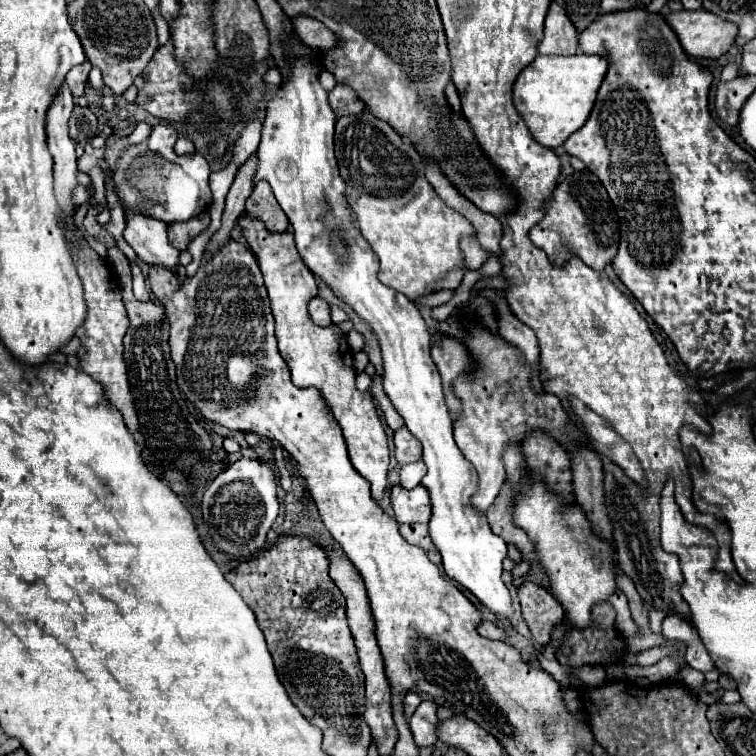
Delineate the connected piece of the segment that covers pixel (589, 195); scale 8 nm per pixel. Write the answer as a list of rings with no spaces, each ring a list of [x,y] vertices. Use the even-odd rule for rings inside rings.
[[[574,171],[572,175],[568,175],[562,183],[556,185],[556,189],[552,191],[552,197],[546,199],[544,211],[546,211],[544,217],[530,229],[530,239],[536,247],[546,251],[546,255],[552,263],[562,265],[572,255],[578,255],[588,267],[602,271],[614,259],[614,255],[618,251],[618,243],[620,243],[620,221],[618,221],[618,215],[614,211],[610,197],[606,195],[604,185],[600,183],[600,179],[594,173]]]

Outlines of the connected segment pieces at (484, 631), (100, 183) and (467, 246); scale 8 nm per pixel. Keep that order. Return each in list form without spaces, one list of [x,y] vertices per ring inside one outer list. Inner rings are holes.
[[[482,621],[482,625],[478,627],[478,631],[486,639],[498,639],[498,641],[504,641],[506,639],[506,629],[502,629],[500,625],[490,623],[490,621]]]
[[[94,167],[91,170],[91,173],[89,174],[92,184],[94,186],[95,190],[95,197],[93,199],[92,204],[90,205],[90,208],[95,206],[98,203],[105,204],[105,185],[104,185],[104,178],[102,176],[101,169],[99,167]]]
[[[474,235],[462,237],[460,249],[462,249],[462,253],[464,253],[466,267],[468,267],[470,271],[478,271],[478,269],[486,263],[486,259],[490,257],[490,253],[480,247],[480,243],[478,243],[478,239],[476,239]]]

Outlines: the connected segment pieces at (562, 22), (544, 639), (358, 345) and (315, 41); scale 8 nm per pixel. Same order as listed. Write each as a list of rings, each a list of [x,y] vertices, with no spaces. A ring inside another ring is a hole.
[[[552,1],[546,23],[544,23],[544,39],[538,45],[542,55],[574,55],[578,53],[578,31],[570,23],[566,11],[558,3]]]
[[[524,581],[524,585],[518,589],[518,597],[522,605],[522,617],[528,623],[534,641],[538,645],[546,645],[550,641],[552,627],[562,621],[564,609],[544,587],[532,581]]]
[[[354,329],[346,334],[346,340],[354,353],[358,353],[358,351],[362,351],[362,349],[366,347],[364,335],[362,335],[362,333],[358,333],[358,331],[354,331]]]
[[[296,17],[294,31],[298,39],[314,51],[328,51],[330,47],[334,47],[334,43],[338,43],[338,37],[328,27],[324,27],[324,23],[314,21],[312,17]]]

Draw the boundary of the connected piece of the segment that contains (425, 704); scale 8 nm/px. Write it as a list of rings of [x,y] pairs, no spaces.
[[[422,701],[414,715],[410,717],[410,729],[414,735],[414,741],[418,747],[428,747],[438,741],[436,729],[438,729],[438,717],[436,717],[438,705],[434,701]]]

